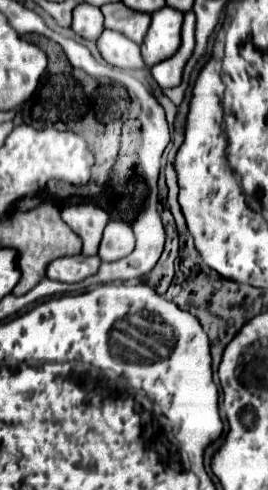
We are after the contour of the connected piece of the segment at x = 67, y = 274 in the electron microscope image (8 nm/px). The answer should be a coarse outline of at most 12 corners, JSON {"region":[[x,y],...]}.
{"region":[[60,257],[48,279],[78,283],[100,269],[100,257]]}

